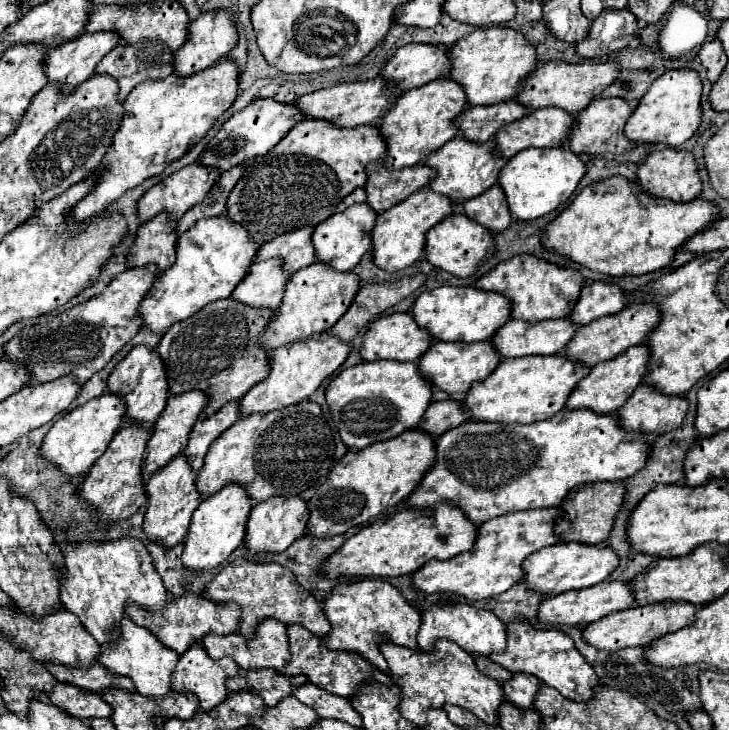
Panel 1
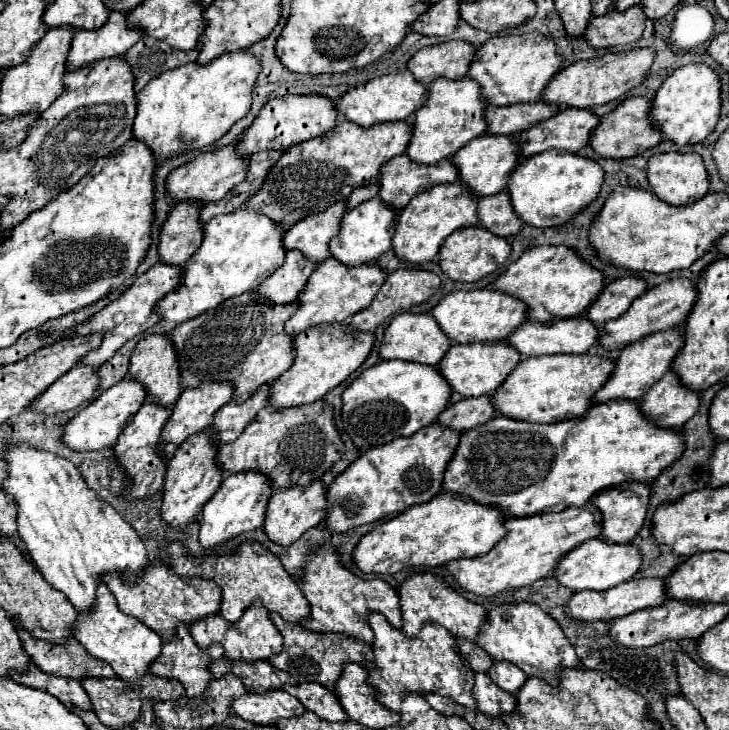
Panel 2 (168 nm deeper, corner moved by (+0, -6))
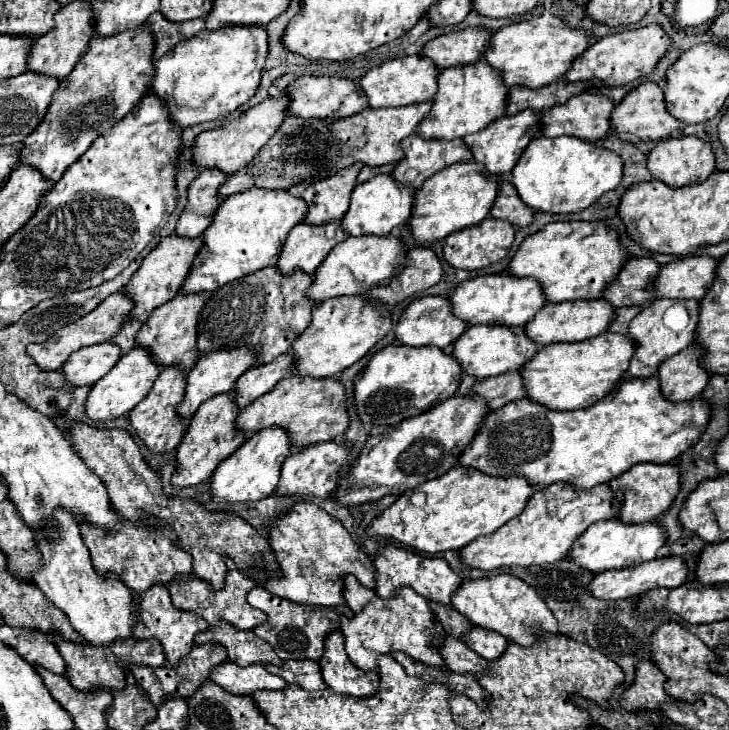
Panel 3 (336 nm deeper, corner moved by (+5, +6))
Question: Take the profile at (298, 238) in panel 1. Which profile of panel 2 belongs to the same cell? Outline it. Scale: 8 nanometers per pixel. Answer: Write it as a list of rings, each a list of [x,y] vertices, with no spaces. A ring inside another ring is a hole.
[[[340,202],[340,204],[334,204],[332,208],[328,208],[326,212],[300,220],[298,224],[294,224],[294,228],[290,228],[284,234],[284,240],[282,240],[284,248],[300,250],[308,260],[314,260],[314,262],[326,260],[330,256],[328,242],[338,232],[344,212],[346,212],[346,208]]]

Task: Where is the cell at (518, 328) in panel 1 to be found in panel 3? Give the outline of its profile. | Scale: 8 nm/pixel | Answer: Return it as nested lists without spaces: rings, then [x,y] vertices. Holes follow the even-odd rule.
[[[605,298],[559,302],[559,304],[547,302],[535,314],[535,318],[525,326],[525,332],[541,348],[555,342],[583,342],[585,338],[595,338],[603,334],[611,326],[613,320],[615,320],[615,308]]]

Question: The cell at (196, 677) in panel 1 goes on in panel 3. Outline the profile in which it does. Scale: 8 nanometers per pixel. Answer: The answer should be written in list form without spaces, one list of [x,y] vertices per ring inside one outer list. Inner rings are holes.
[[[157,584],[157,588],[151,588],[149,592],[145,592],[145,596],[133,596],[137,602],[137,628],[133,628],[133,636],[135,638],[157,638],[165,650],[165,658],[171,666],[177,666],[179,658],[183,658],[191,646],[193,646],[193,636],[197,632],[203,632],[209,628],[209,624],[205,620],[201,620],[201,616],[197,616],[195,612],[181,612],[171,604],[171,596],[167,586]]]

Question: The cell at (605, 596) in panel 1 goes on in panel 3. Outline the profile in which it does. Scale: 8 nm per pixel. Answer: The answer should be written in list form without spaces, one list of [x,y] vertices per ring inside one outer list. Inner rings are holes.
[[[667,556],[667,558],[655,558],[625,570],[607,570],[593,578],[591,592],[601,600],[619,600],[619,598],[637,598],[653,588],[677,588],[687,580],[687,566],[681,556]]]

